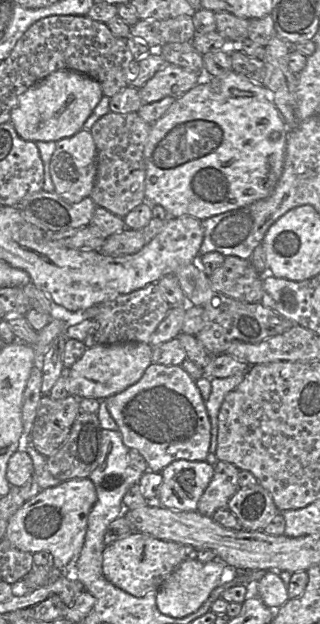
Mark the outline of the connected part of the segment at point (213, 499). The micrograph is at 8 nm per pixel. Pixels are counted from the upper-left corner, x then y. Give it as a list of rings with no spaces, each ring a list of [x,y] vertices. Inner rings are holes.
[[[218,461],[214,475],[201,496],[197,512],[208,517],[222,508],[227,508],[230,498],[239,489],[239,469],[232,463]]]

